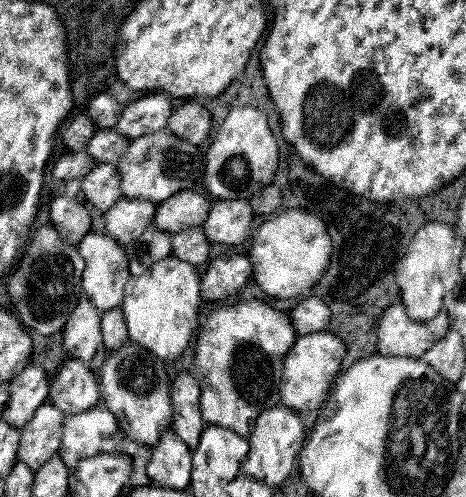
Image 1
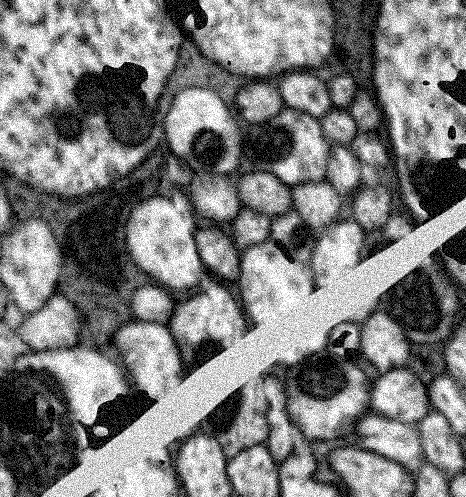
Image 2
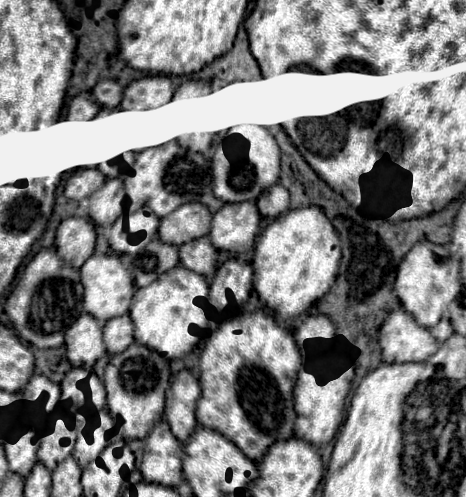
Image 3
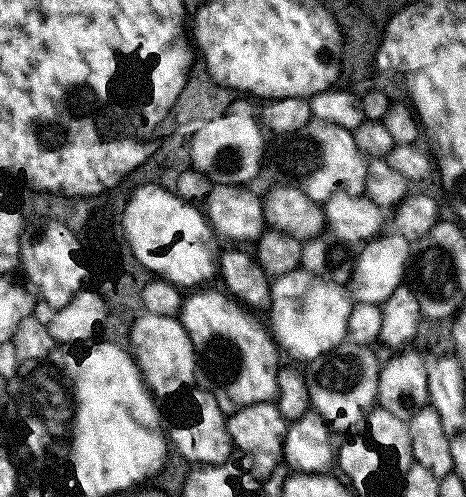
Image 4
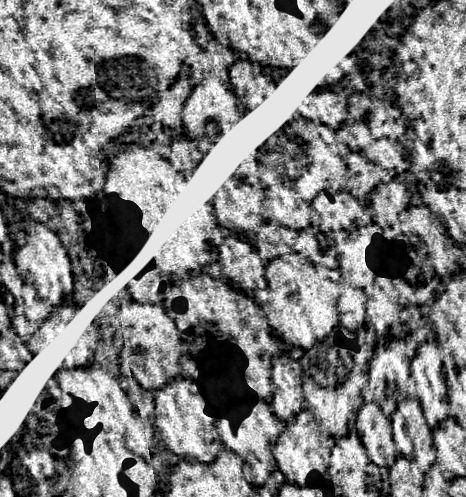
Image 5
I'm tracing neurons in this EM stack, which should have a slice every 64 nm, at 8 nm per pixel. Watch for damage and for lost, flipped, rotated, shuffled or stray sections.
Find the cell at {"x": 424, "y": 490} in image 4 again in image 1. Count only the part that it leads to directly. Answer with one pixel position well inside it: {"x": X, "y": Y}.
{"x": 50, "y": 484}

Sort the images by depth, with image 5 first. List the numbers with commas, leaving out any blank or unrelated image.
5, 4, 3, 2, 1

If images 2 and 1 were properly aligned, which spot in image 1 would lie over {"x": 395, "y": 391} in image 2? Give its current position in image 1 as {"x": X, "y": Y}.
{"x": 81, "y": 381}

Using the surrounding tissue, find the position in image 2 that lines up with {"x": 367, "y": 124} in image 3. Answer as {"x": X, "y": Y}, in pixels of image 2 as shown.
{"x": 89, "y": 110}

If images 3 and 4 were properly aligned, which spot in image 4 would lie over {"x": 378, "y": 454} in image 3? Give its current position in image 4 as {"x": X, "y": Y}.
{"x": 103, "y": 428}

